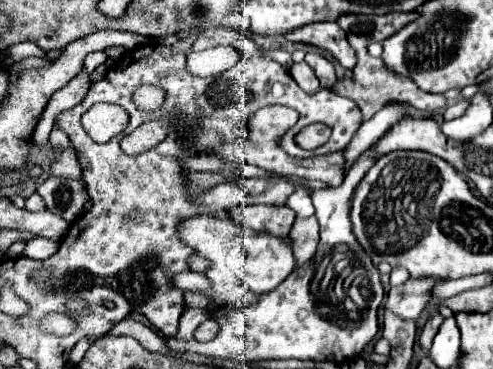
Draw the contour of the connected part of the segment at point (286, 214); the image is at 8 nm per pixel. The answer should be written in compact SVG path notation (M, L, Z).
M252 205L252 207L234 207L230 211L232 219L238 225L246 225L258 231L266 231L274 237L288 237L294 225L294 211L286 205Z

